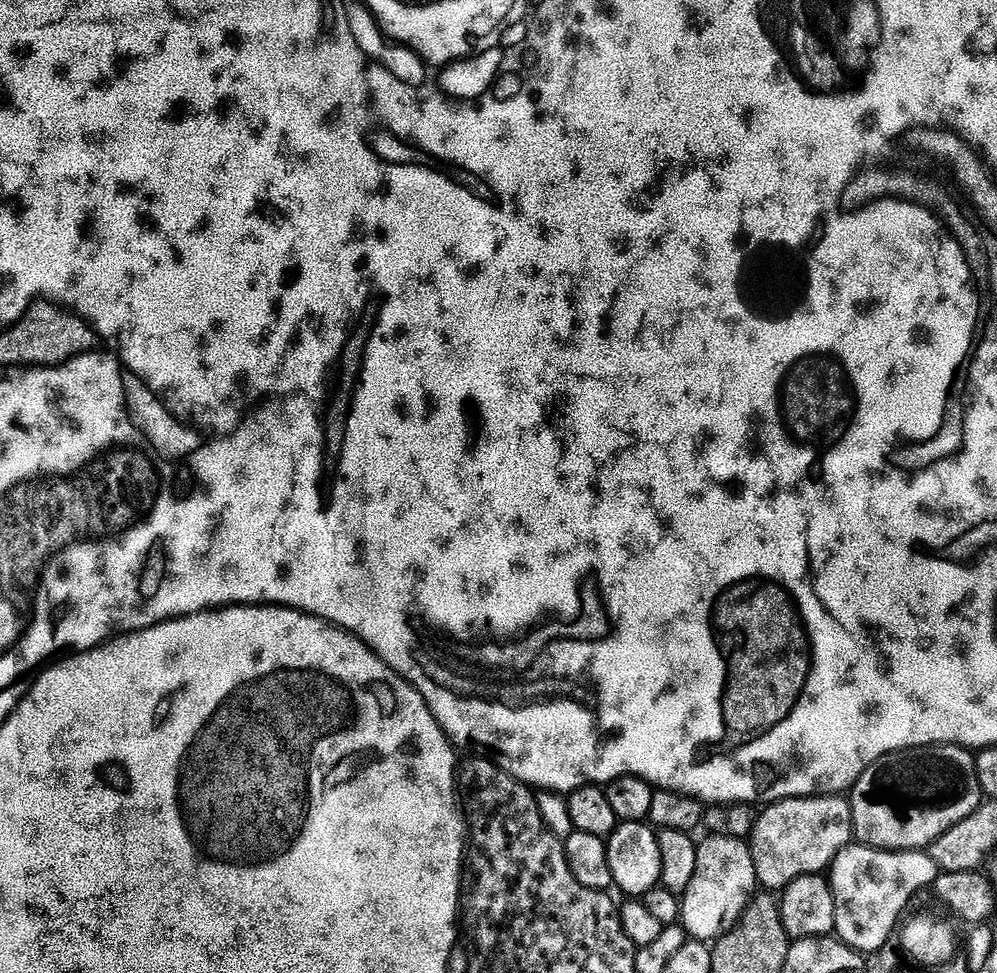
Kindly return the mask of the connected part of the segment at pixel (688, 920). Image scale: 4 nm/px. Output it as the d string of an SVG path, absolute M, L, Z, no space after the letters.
M713 834L705 837L704 841L700 840L696 845L697 868L680 900L679 923L696 942L715 941L739 921L752 892L748 880L756 880L756 871L748 868L748 860L744 860L744 850L749 845L746 843L740 848L743 839Z

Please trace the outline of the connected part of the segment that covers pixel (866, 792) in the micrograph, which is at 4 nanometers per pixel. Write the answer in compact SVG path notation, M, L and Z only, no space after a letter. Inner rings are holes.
M929 744L927 748L903 748L901 752L887 752L856 779L850 789L850 803L852 830L861 845L890 852L927 849L955 824L974 815L981 805L976 756L958 744ZM892 764L908 764L908 773L904 776L903 770L892 768Z

